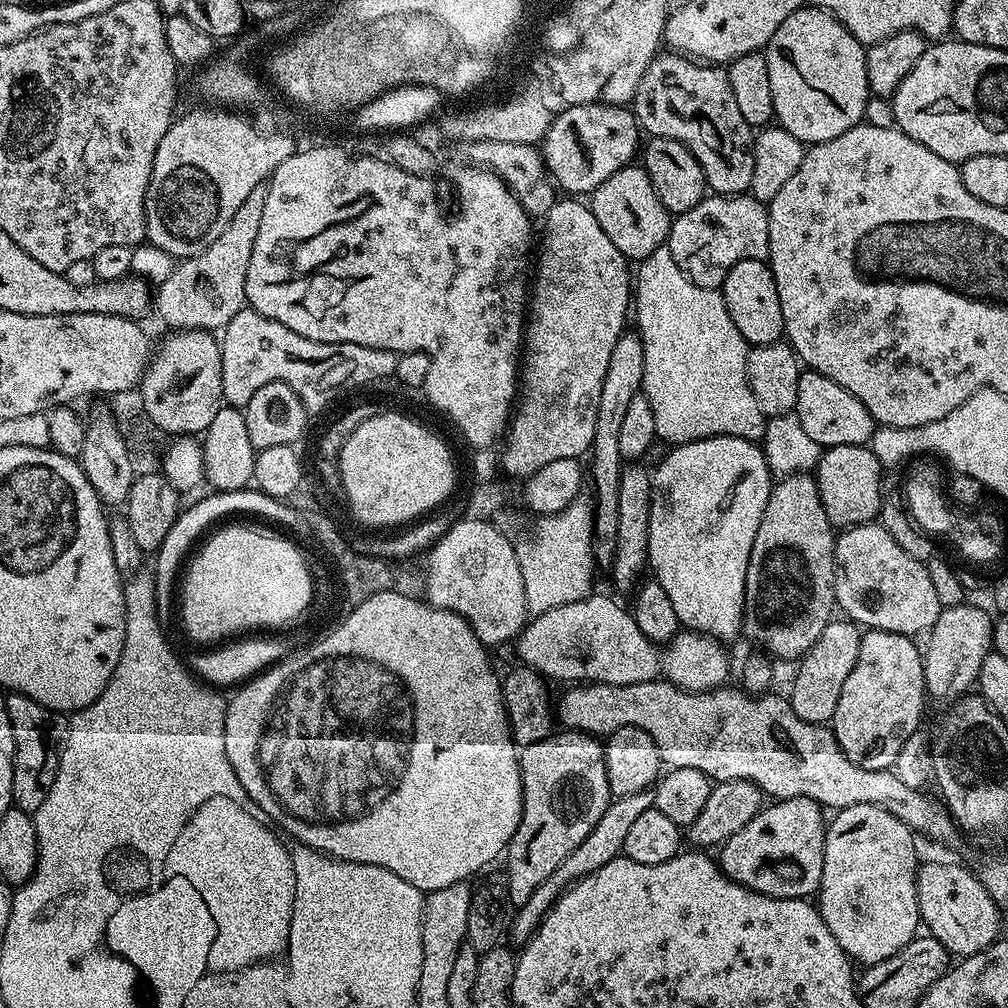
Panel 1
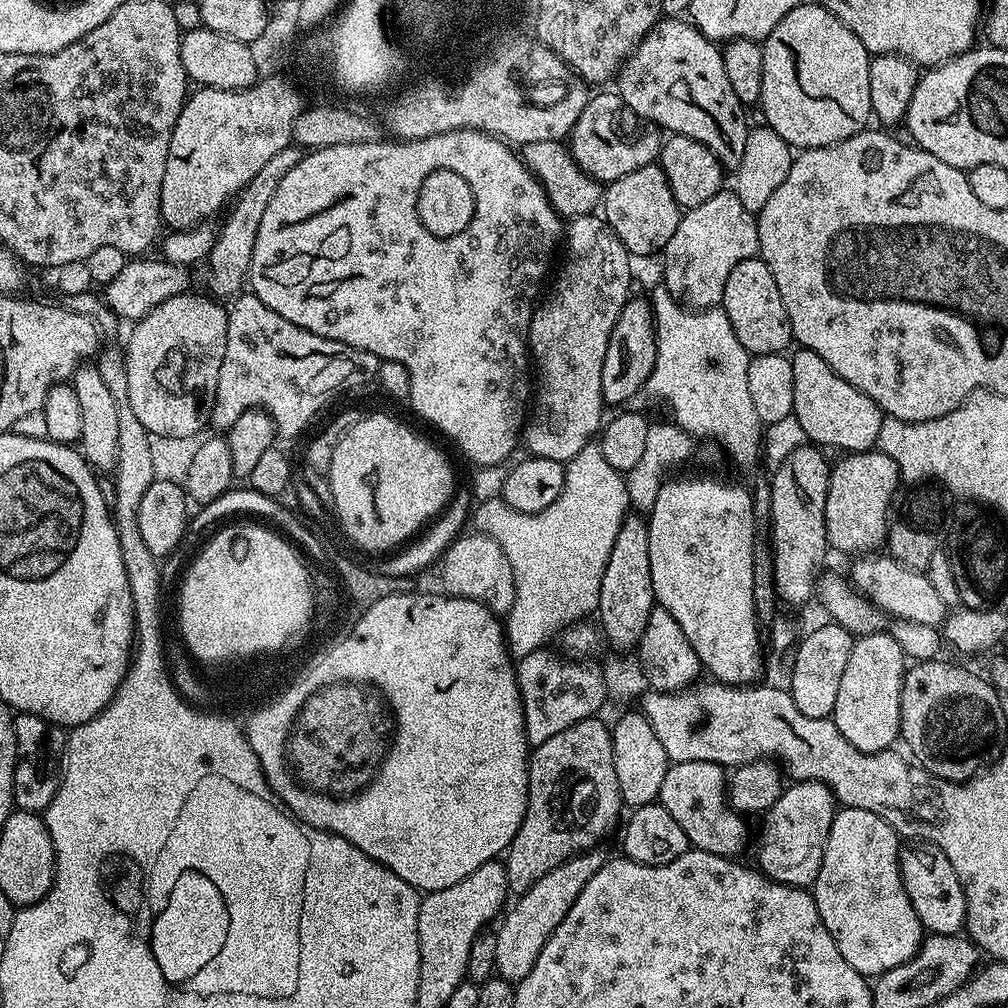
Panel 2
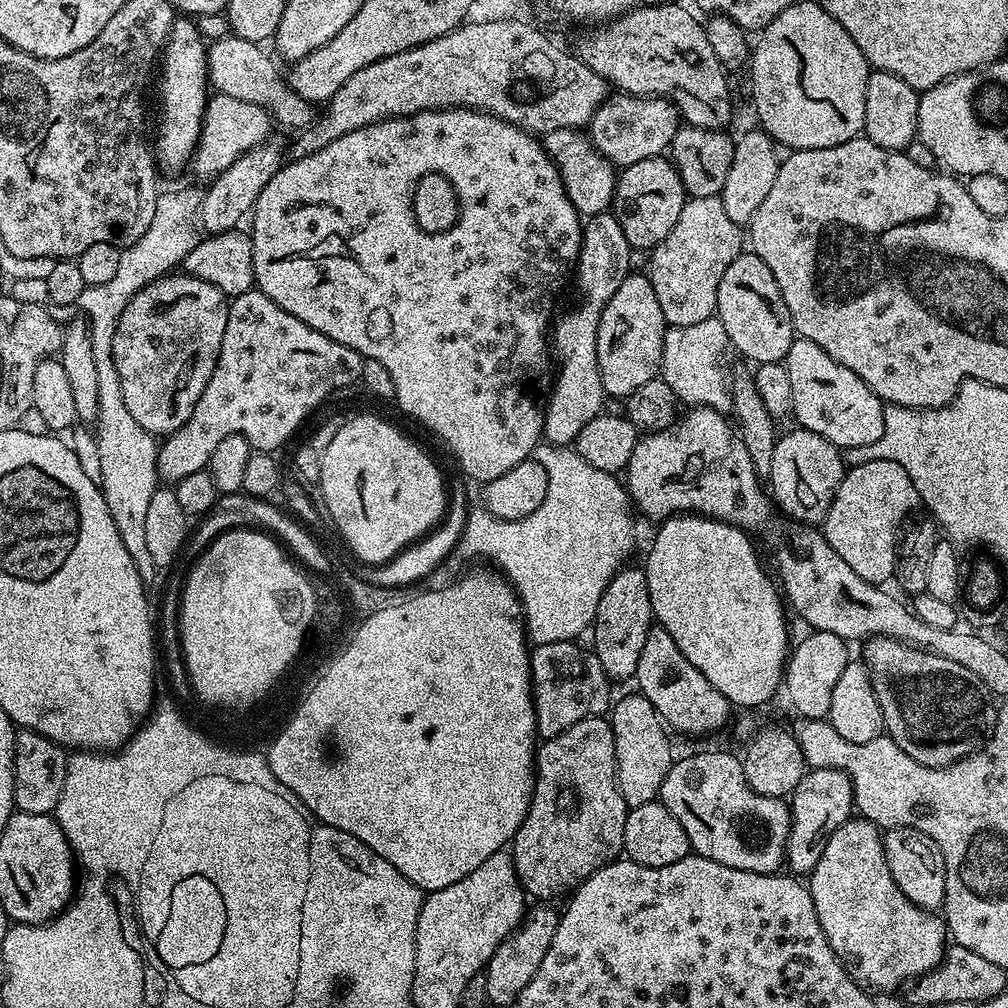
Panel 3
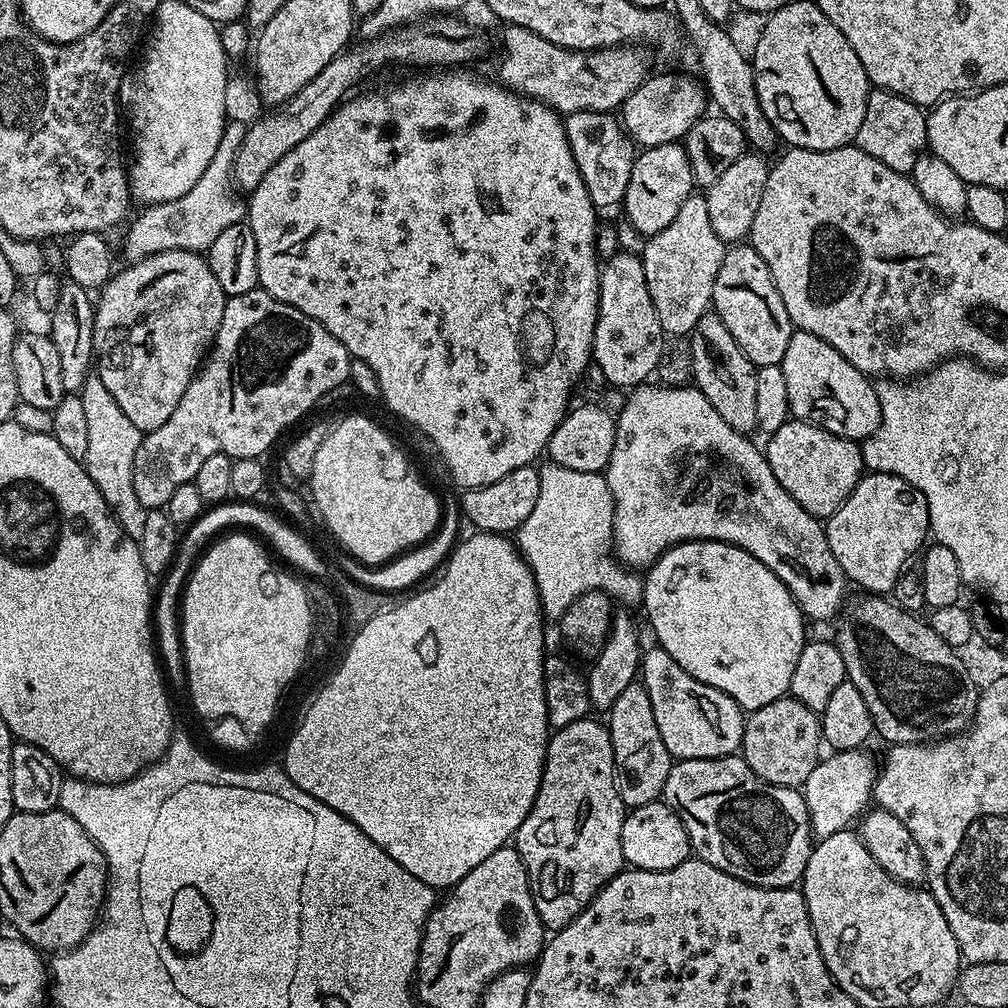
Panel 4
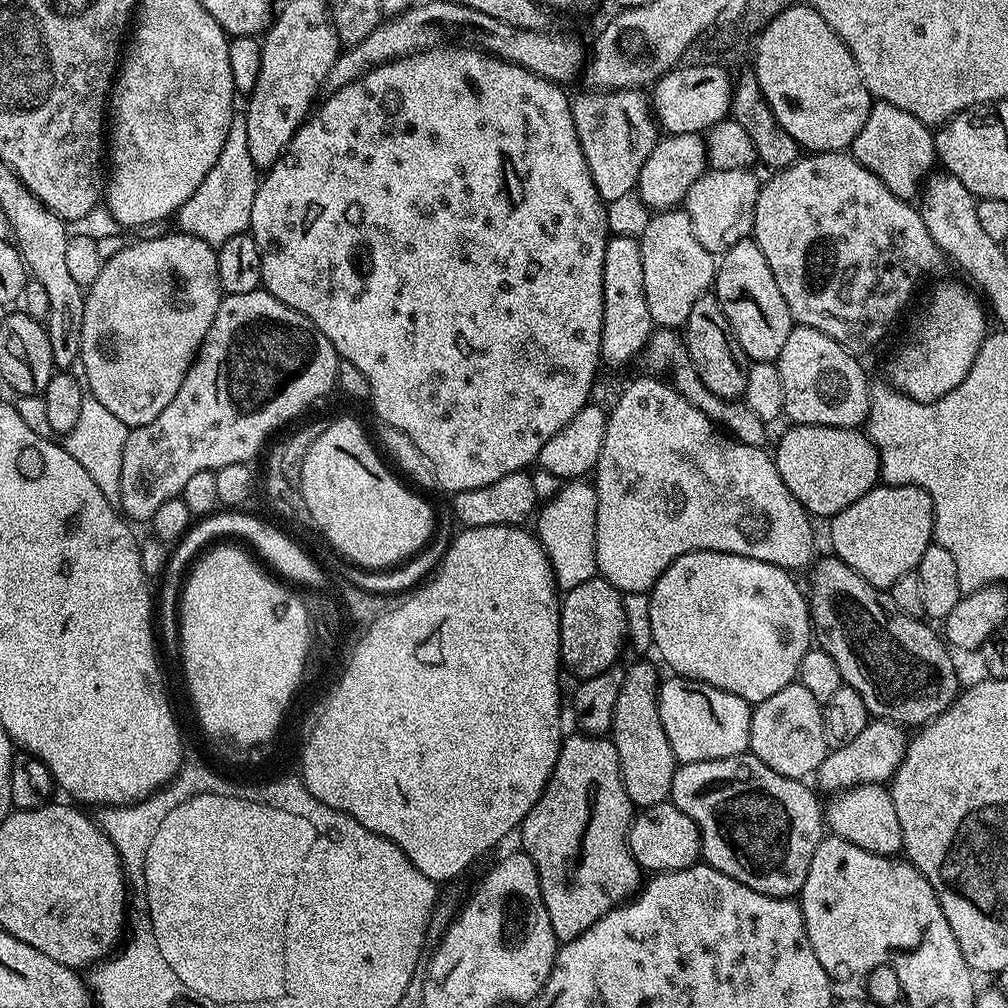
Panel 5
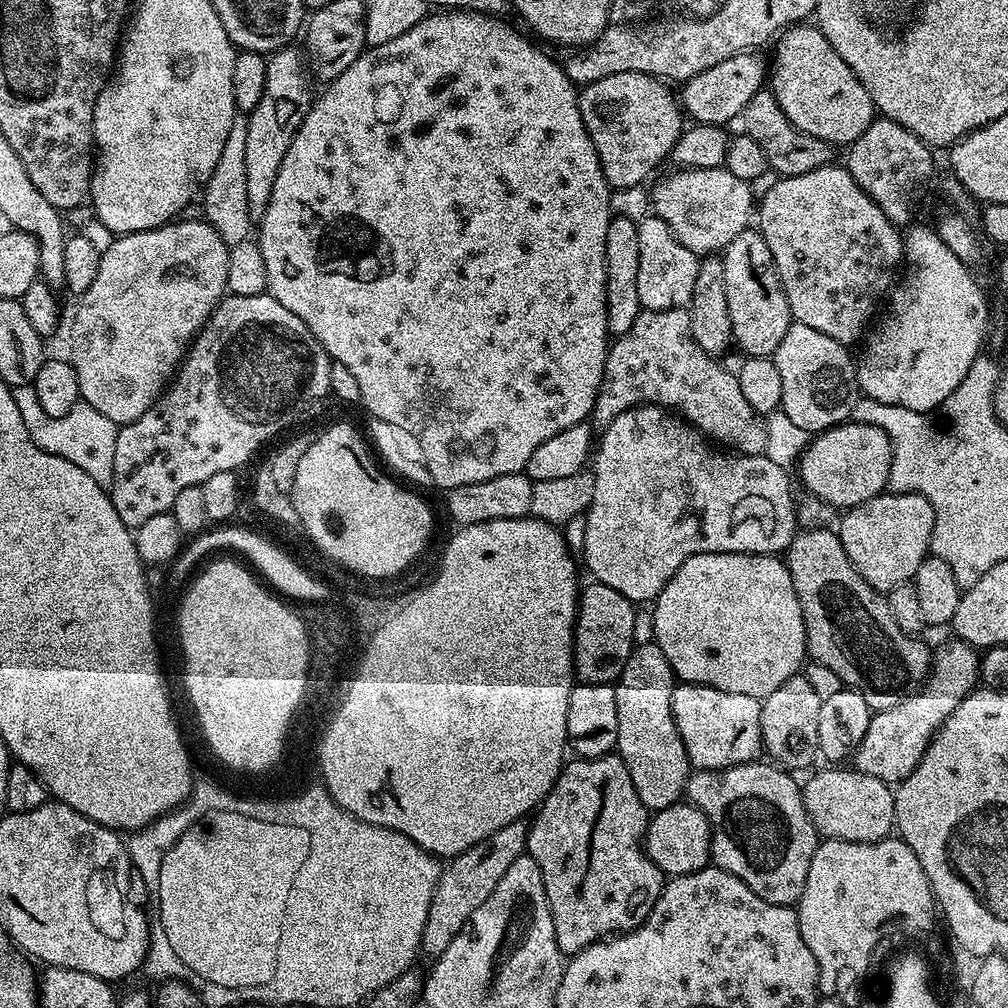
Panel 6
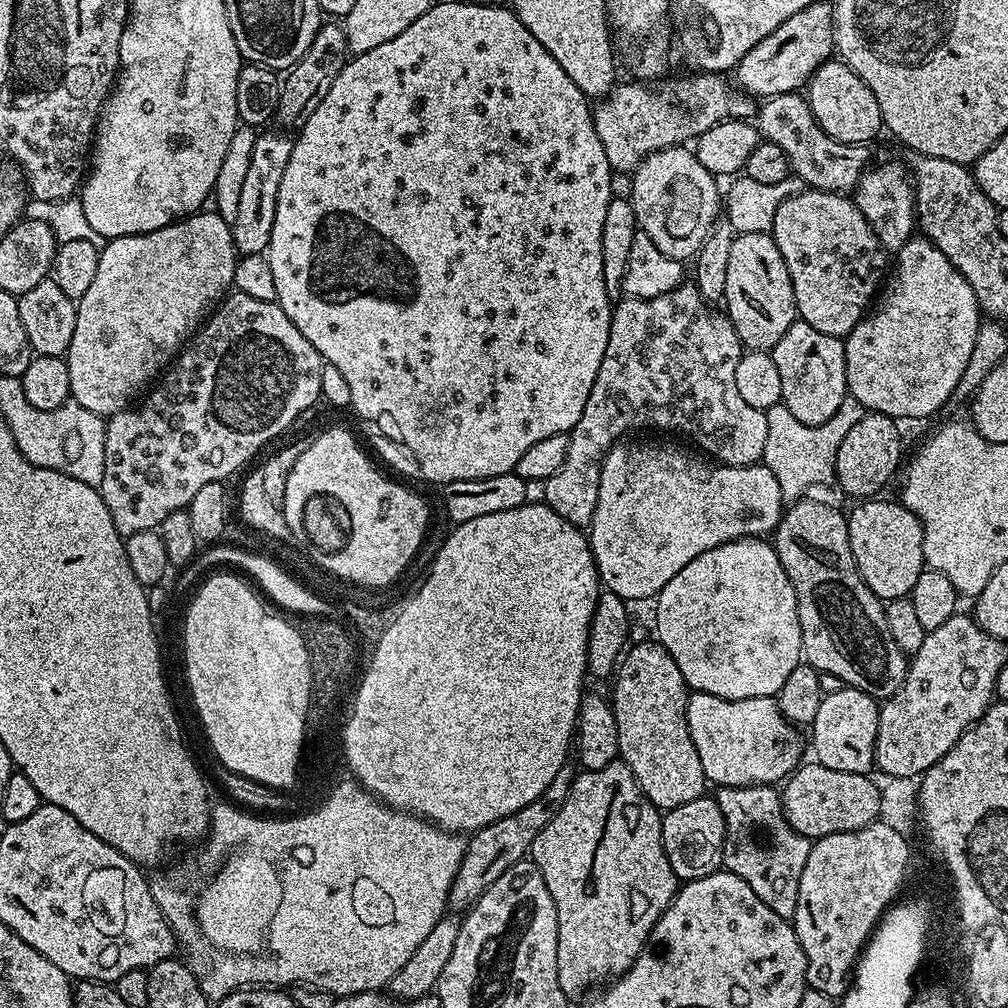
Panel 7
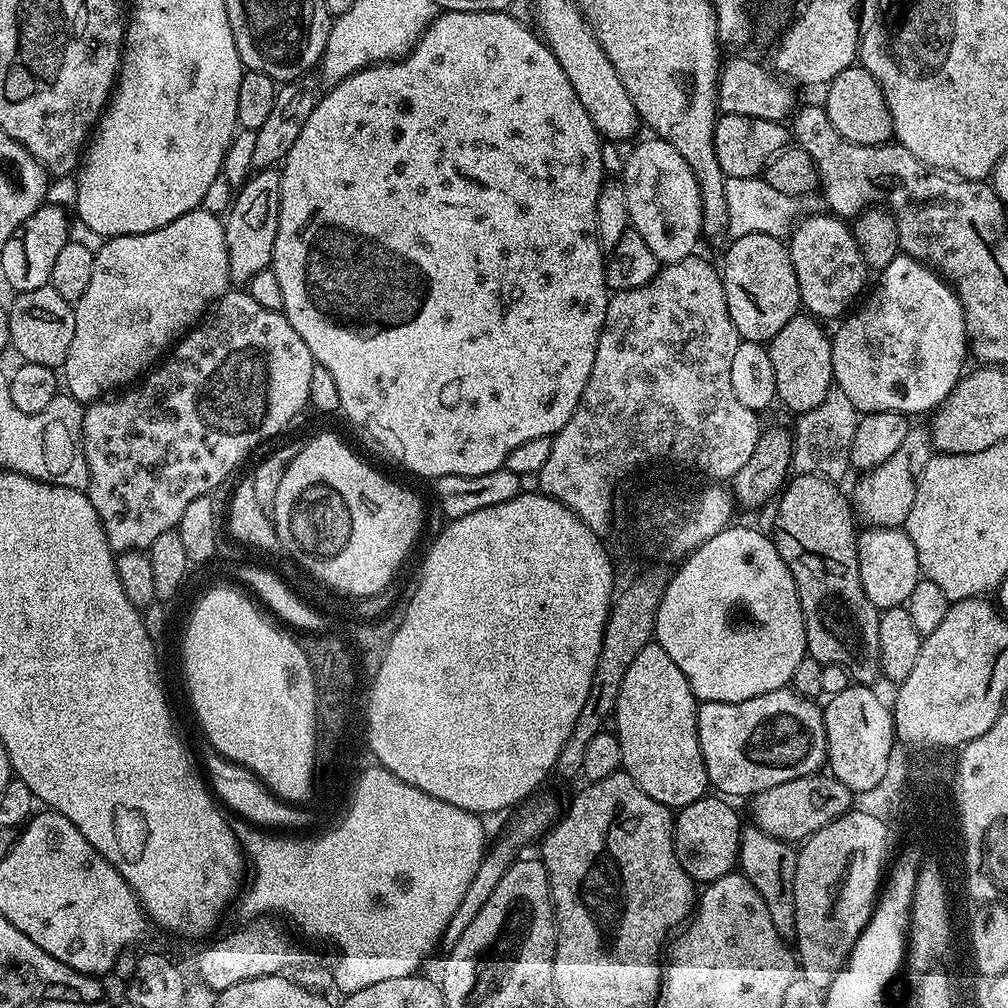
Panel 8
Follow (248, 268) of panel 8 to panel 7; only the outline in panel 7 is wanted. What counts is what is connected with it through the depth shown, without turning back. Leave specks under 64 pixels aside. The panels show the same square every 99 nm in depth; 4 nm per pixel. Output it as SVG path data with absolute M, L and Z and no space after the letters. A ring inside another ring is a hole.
M264 130L254 142L254 154L250 154L250 167L246 169L246 179L242 181L242 195L238 201L238 218L232 223L232 237L240 256L264 252L270 242L270 230L274 226L274 210L278 198L278 182L290 162L293 137L280 132ZM288 135L288 136L283 136Z

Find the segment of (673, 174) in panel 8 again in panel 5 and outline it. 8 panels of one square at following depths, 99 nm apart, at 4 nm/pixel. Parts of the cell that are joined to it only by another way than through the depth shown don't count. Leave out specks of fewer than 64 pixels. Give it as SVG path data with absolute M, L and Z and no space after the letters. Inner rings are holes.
M746 168L717 172L709 170L698 178L698 182L694 182L694 186L690 186L686 211L690 214L698 242L702 242L708 252L723 254L739 240L747 240L752 236L754 210L761 186L761 181L756 180L754 173Z

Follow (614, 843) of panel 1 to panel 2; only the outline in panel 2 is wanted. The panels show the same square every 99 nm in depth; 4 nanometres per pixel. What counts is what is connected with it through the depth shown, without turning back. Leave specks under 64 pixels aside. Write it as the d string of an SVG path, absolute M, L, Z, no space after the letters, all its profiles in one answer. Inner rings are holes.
M604 846L590 848L587 852L581 852L580 855L572 856L566 862L554 866L550 874L542 874L538 882L534 882L511 901L510 907L499 921L500 928L495 929L495 975L499 979L519 982L526 978L526 974L530 974L530 970L534 970L534 962L538 962L542 946L546 946L550 934L558 930L562 918L566 918L570 906L574 906L574 898L582 894L586 882L590 882L590 878L594 878L594 874L598 874L598 870L602 870L602 866L609 859L610 852L607 852Z

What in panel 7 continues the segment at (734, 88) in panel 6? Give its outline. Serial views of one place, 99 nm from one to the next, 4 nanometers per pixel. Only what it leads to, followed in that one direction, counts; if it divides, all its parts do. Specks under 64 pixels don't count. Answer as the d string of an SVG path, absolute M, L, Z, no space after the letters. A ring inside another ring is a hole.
M814 2L806 10L798 10L794 18L786 18L774 34L766 34L754 50L750 50L734 69L734 80L740 91L753 98L773 96L779 92L803 89L808 81L833 55L832 4Z

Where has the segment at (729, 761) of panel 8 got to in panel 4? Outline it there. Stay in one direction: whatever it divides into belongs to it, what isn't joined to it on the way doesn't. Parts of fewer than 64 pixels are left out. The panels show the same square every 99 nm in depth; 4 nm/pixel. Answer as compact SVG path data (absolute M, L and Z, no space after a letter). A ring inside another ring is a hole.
M652 646L649 652L647 649L643 653L640 672L646 694L650 694L650 707L654 709L654 722L658 722L658 734L662 734L662 742L666 742L666 750L673 758L676 760L722 758L741 751L746 713L734 702L734 698L730 698L714 686L706 686L690 678L690 674L686 674L686 670L682 670L682 666L678 666L678 662L674 662L674 658L670 658L670 654L666 654L666 650L659 646Z

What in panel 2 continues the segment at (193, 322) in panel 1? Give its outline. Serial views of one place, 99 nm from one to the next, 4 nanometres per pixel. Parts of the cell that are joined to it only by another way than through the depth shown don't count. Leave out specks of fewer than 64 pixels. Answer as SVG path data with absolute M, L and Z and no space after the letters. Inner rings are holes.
M295 143L287 144L282 150L278 150L278 154L268 159L263 164L262 170L258 170L258 174L254 174L254 178L250 178L250 182L246 182L246 186L236 193L227 209L228 217L225 218L224 225L219 225L216 241L206 259L208 288L212 291L209 293L213 297L232 298L243 289L240 288L243 284L245 287L249 279L248 268L252 264L254 242L258 238L258 226L262 226L262 214L266 214L266 206L270 206L270 198L274 198L274 190L278 190L278 182L282 182L282 178L286 178L286 174L290 174L290 170L298 166L298 162L305 154L303 147Z

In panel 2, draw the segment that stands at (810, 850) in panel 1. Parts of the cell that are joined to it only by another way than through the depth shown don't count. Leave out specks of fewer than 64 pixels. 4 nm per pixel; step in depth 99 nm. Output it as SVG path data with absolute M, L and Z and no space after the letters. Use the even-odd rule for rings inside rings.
M798 780L789 783L778 802L774 802L774 806L763 817L759 871L774 882L789 884L791 888L807 889L815 885L816 875L822 866L826 838L837 811L836 795L822 782Z

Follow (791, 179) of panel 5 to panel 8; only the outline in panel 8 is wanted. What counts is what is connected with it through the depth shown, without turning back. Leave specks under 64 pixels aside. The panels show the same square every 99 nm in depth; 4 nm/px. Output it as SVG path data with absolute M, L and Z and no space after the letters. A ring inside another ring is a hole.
M808 214L796 221L786 243L790 262L794 266L794 274L798 278L798 290L803 311L824 322L832 319L835 321L837 318L843 317L857 303L856 295L860 291L862 291L861 293L865 291L864 283L867 282L868 274L870 274L870 267L860 252L851 227L835 214Z

